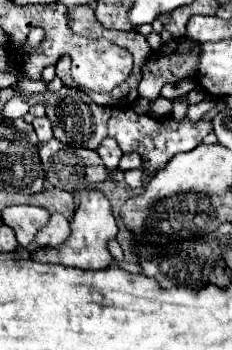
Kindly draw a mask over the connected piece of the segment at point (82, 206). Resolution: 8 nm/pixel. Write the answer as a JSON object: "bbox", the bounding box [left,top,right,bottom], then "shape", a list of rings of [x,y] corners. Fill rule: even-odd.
{"bbox":[32,190,118,270],"shape":[[[88,190],[80,194],[80,202],[74,218],[70,220],[70,236],[56,248],[38,248],[32,258],[38,262],[58,262],[64,266],[74,266],[82,270],[104,270],[112,264],[112,254],[108,250],[108,240],[114,240],[118,234],[116,220],[110,210],[110,202],[98,190]]]}

